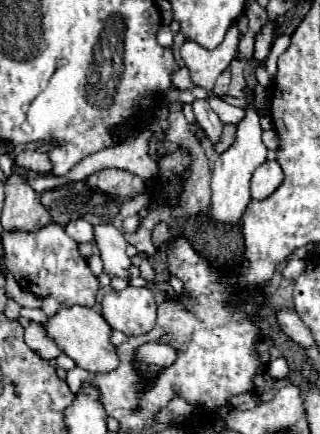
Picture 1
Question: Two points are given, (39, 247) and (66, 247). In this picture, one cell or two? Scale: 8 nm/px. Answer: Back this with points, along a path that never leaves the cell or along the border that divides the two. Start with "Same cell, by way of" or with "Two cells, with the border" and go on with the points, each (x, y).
Same cell, by way of (55, 236)

